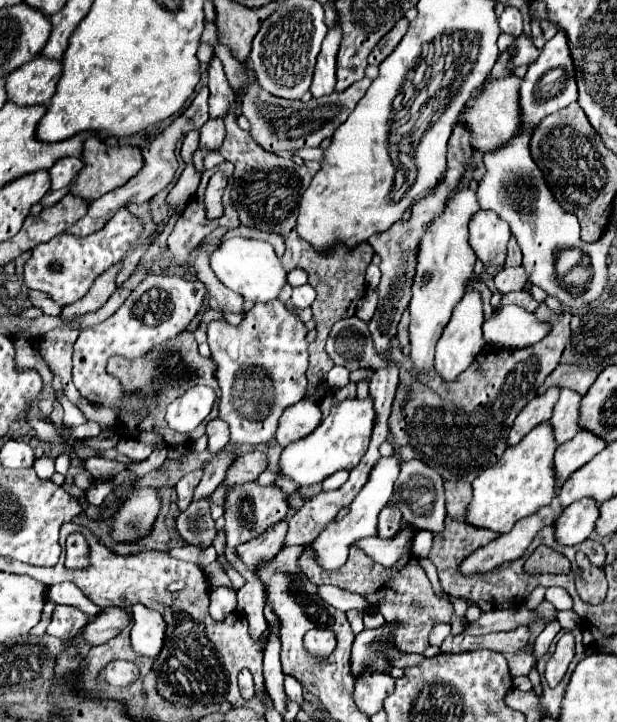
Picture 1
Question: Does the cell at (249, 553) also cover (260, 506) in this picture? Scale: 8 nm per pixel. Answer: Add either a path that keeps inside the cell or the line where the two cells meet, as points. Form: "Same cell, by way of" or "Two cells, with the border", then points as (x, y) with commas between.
Two cells, with the border (236, 550), (249, 538), (257, 537), (257, 534), (264, 533), (268, 527), (272, 527), (278, 521), (282, 521), (287, 515), (289, 505)

